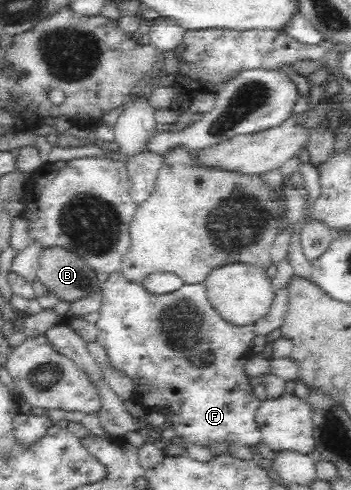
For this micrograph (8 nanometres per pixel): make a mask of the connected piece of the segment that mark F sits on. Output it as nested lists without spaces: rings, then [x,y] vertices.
[[[117,270],[109,273],[109,277],[107,277],[105,283],[100,283],[100,291],[102,303],[97,311],[98,320],[95,323],[99,330],[96,342],[107,349],[115,366],[123,368],[127,372],[127,375],[135,380],[133,395],[137,401],[141,401],[150,411],[161,411],[161,413],[165,413],[164,415],[166,415],[167,419],[173,423],[174,435],[183,437],[184,441],[189,444],[209,446],[213,443],[235,443],[238,441],[240,444],[249,447],[262,442],[261,432],[254,422],[255,412],[261,400],[257,395],[253,394],[253,388],[249,384],[250,377],[243,370],[243,365],[249,359],[249,352],[252,350],[252,339],[256,336],[252,324],[238,326],[231,325],[227,320],[224,320],[208,301],[204,282],[185,284],[172,293],[156,295],[147,291],[142,281],[131,281],[129,278],[124,277],[121,270]]]

